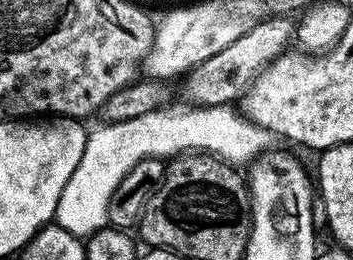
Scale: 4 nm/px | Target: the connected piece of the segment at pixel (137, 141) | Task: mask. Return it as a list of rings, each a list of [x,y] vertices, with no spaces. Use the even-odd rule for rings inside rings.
[[[233,105],[170,109],[153,110],[144,116],[136,116],[136,120],[98,124],[95,130],[87,133],[84,156],[80,156],[72,180],[64,184],[60,204],[56,204],[54,222],[57,226],[83,240],[103,229],[110,221],[108,208],[120,180],[145,158],[170,160],[187,152],[205,152],[223,162],[250,164],[271,149],[270,131],[251,122]]]

